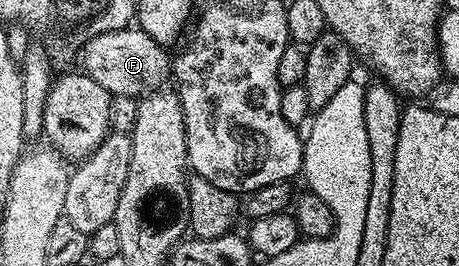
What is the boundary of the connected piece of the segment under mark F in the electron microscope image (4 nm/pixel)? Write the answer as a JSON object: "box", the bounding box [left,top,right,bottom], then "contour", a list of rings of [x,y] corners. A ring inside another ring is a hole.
{"box":[81,27,172,98],"contour":[[[127,27],[96,35],[81,46],[81,72],[88,74],[104,91],[114,97],[141,98],[150,92],[167,84],[172,73],[172,57],[163,46],[158,45],[151,35],[139,27]]]}

